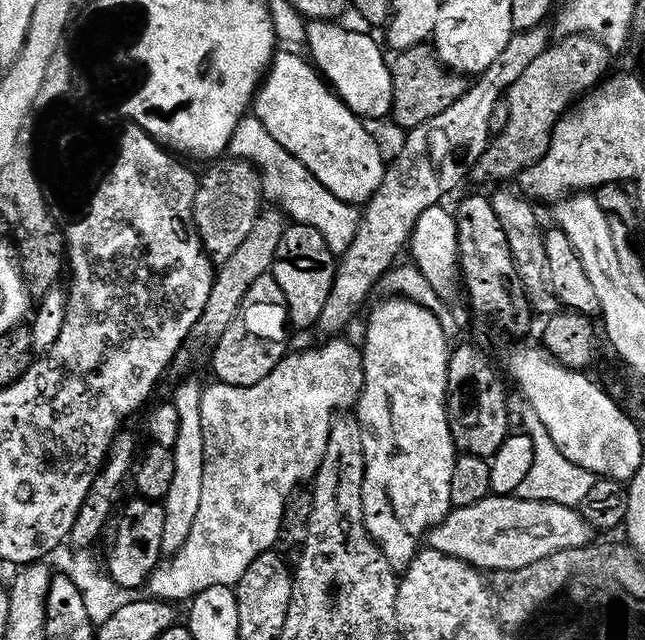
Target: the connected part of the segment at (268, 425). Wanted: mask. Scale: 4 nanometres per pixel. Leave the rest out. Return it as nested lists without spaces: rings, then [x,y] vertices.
[[[332,338],[325,348],[316,348],[313,352],[296,352],[284,357],[273,372],[266,378],[262,378],[262,382],[258,382],[249,388],[239,388],[238,386],[230,386],[229,384],[213,383],[213,388],[205,387],[203,389],[204,397],[202,398],[202,434],[206,442],[206,470],[202,474],[202,502],[198,509],[198,519],[194,521],[194,530],[190,532],[190,538],[186,542],[186,546],[181,552],[175,553],[171,557],[172,565],[161,566],[151,578],[150,589],[151,595],[157,600],[167,600],[169,602],[185,602],[191,601],[198,594],[202,594],[202,590],[210,590],[214,586],[222,586],[223,588],[232,588],[240,583],[240,580],[246,574],[246,570],[250,570],[250,566],[258,557],[267,552],[273,551],[280,544],[280,527],[284,521],[284,511],[288,506],[289,500],[301,491],[302,486],[307,482],[315,481],[318,470],[322,466],[322,462],[326,458],[326,450],[330,442],[330,432],[332,424],[336,421],[338,414],[345,410],[352,410],[359,405],[360,395],[364,390],[364,354],[359,347],[356,348],[348,340],[340,340],[344,338]]]

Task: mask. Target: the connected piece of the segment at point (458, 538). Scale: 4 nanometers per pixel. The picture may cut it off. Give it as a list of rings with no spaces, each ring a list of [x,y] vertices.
[[[489,495],[482,502],[474,502],[474,506],[453,508],[438,525],[428,533],[426,544],[431,551],[441,552],[447,556],[458,558],[471,564],[485,573],[520,572],[529,570],[536,562],[558,554],[562,550],[586,548],[593,543],[594,530],[586,522],[586,518],[577,509],[567,508],[554,502],[538,502],[537,500],[522,500],[519,496]]]

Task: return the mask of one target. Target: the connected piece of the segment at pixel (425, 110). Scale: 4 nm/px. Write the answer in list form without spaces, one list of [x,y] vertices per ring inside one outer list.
[[[431,43],[414,46],[399,53],[391,61],[392,70],[392,111],[391,119],[396,119],[396,124],[403,130],[411,130],[422,126],[422,122],[430,122],[430,118],[438,118],[443,114],[462,94],[466,94],[470,84],[460,73],[447,68],[440,61],[435,47]]]

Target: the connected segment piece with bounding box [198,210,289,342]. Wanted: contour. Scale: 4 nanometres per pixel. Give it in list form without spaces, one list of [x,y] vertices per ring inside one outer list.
[[[261,211],[258,222],[254,224],[254,230],[250,230],[246,242],[242,242],[242,247],[227,262],[219,265],[216,281],[210,292],[210,302],[206,304],[206,310],[198,325],[198,336],[202,339],[218,342],[226,334],[226,330],[230,330],[246,294],[250,294],[250,286],[254,286],[258,278],[271,273],[278,254],[278,245],[282,243],[282,234],[289,226],[283,211],[272,211],[276,212]]]

